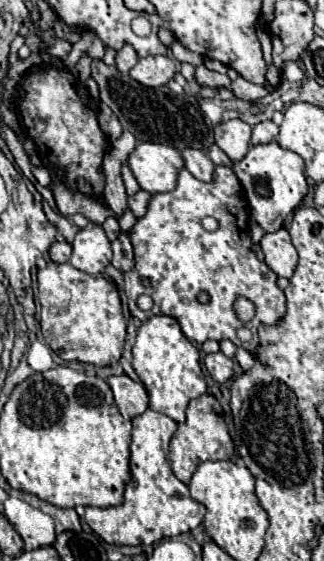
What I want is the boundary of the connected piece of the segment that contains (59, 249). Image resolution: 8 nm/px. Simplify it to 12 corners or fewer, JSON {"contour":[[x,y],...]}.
{"contour":[[56,242],[48,250],[56,264],[66,264],[72,254],[68,242]]}

